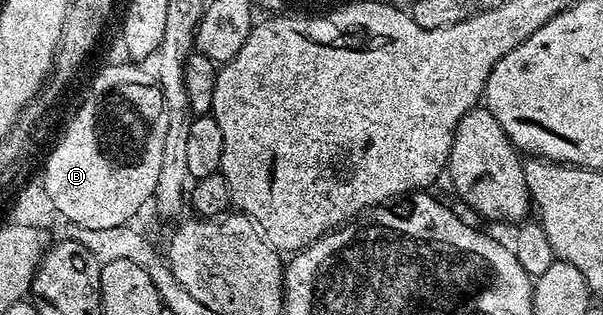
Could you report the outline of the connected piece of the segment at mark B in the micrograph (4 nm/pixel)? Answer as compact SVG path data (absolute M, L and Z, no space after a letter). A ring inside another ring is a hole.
M108 62L92 80L80 109L64 128L56 149L48 156L42 175L46 194L58 210L66 214L70 223L77 223L92 230L122 226L131 216L153 199L158 170L161 169L162 146L165 145L168 124L163 92L155 78L136 62Z

